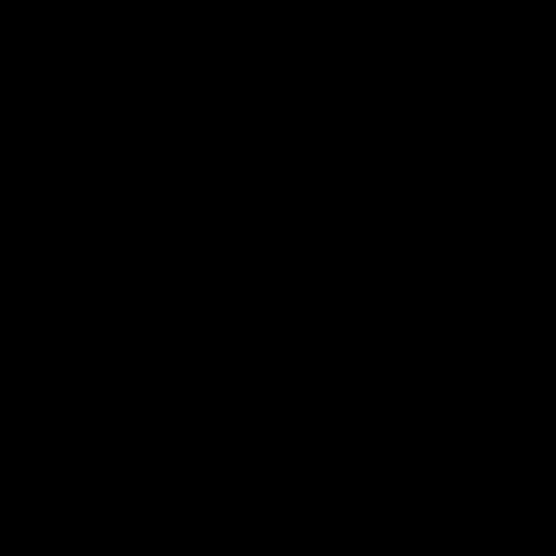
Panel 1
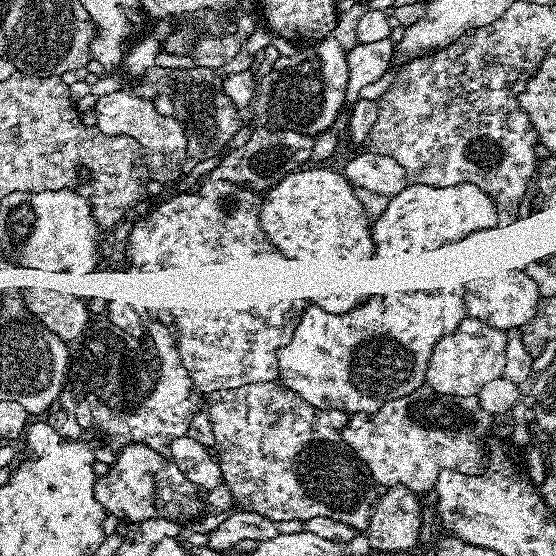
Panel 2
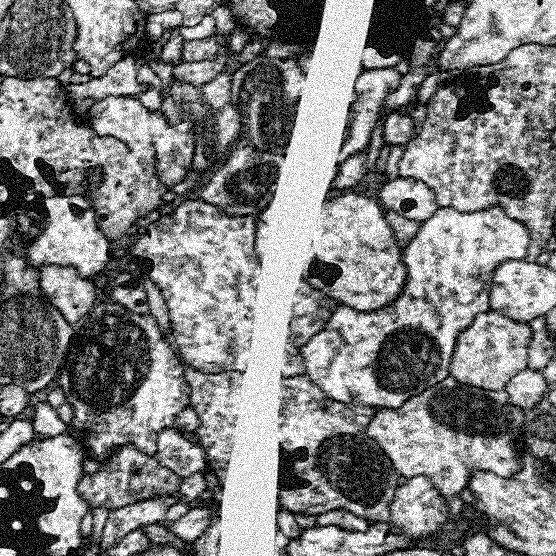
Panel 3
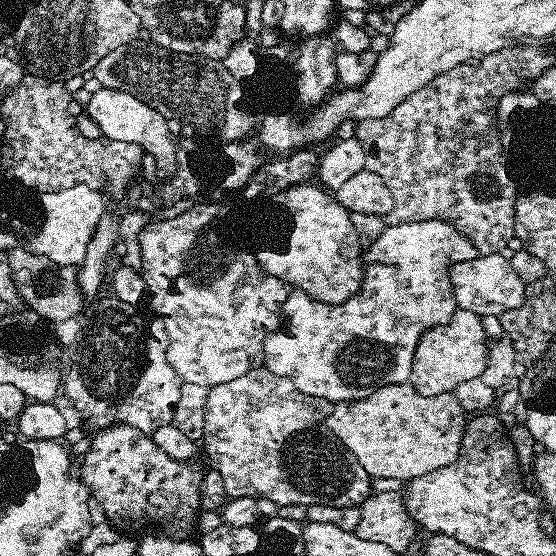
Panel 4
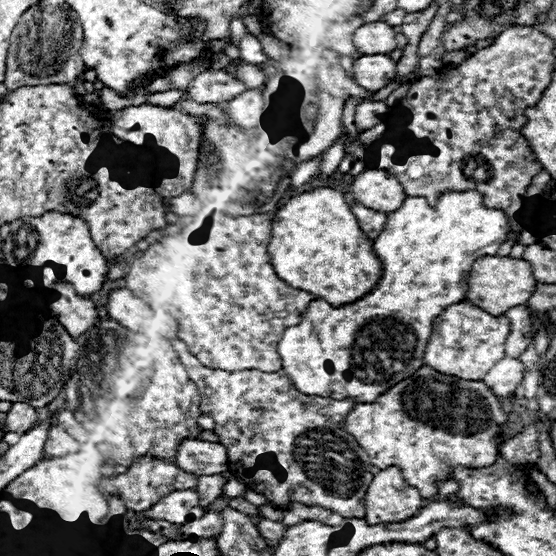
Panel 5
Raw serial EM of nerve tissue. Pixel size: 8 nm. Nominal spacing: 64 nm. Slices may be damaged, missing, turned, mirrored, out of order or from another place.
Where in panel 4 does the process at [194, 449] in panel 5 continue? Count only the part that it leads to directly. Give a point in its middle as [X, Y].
[171, 439]

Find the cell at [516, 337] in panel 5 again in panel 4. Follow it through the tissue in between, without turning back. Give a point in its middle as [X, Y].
[502, 359]

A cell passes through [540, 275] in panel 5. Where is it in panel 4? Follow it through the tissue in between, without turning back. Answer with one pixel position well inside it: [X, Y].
[533, 269]

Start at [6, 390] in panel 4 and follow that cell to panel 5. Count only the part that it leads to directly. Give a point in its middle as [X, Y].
[22, 418]

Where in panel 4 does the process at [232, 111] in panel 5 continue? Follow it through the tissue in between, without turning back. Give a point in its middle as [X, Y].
[245, 62]

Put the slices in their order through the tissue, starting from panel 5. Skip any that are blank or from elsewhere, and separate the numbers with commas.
5, 3, 2, 4

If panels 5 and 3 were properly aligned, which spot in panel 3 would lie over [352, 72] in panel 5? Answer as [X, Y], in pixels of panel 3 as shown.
[358, 88]

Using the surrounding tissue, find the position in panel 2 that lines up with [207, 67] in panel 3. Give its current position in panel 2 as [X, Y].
[230, 70]

